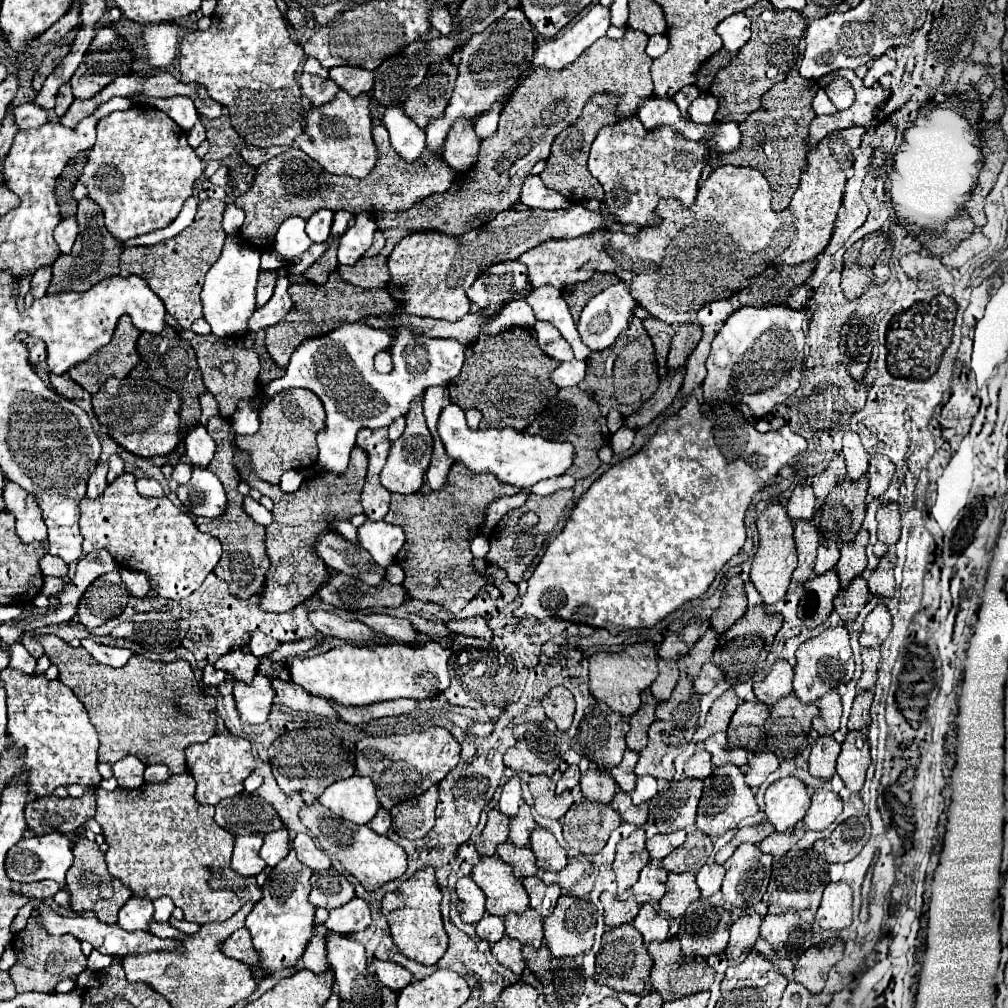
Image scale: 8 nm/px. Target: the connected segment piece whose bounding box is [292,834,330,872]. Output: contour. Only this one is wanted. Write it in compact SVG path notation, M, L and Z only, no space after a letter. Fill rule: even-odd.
M296 834L296 838L294 838L292 844L294 844L294 850L296 850L298 860L302 864L310 866L314 872L330 868L328 856L314 844L314 840L308 834Z

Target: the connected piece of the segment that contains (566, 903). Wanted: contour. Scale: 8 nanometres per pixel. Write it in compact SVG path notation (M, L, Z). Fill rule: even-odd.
M560 896L554 912L544 918L544 940L552 956L578 956L594 944L596 910L588 900Z

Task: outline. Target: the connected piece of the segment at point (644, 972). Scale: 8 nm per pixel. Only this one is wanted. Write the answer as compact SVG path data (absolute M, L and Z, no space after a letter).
M624 924L618 928L610 928L602 936L602 946L596 956L596 982L602 986L608 986L616 992L632 992L632 994L642 994L646 978L652 968L652 958L646 952L644 942L640 940L640 934L632 924Z

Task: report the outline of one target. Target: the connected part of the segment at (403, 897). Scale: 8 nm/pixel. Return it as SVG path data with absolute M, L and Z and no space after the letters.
M432 866L416 872L410 880L402 882L398 890L386 894L382 900L382 914L388 920L394 944L404 956L426 966L436 964L448 948L448 936L444 932L442 916L440 916L440 900L442 900L442 892L436 886Z

